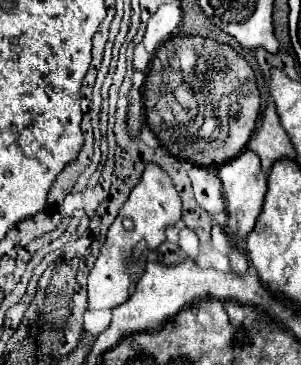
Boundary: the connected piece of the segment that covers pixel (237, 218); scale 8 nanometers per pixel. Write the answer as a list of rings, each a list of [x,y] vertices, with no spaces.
[[[246,148],[244,152],[240,152],[240,156],[228,160],[222,168],[220,168],[220,178],[222,178],[222,188],[224,188],[224,198],[226,198],[226,212],[228,212],[228,234],[234,234],[238,238],[246,238],[246,234],[254,228],[254,222],[262,210],[262,202],[268,190],[268,180],[266,174],[260,166],[260,158],[256,156],[256,152],[252,152],[250,148]]]

